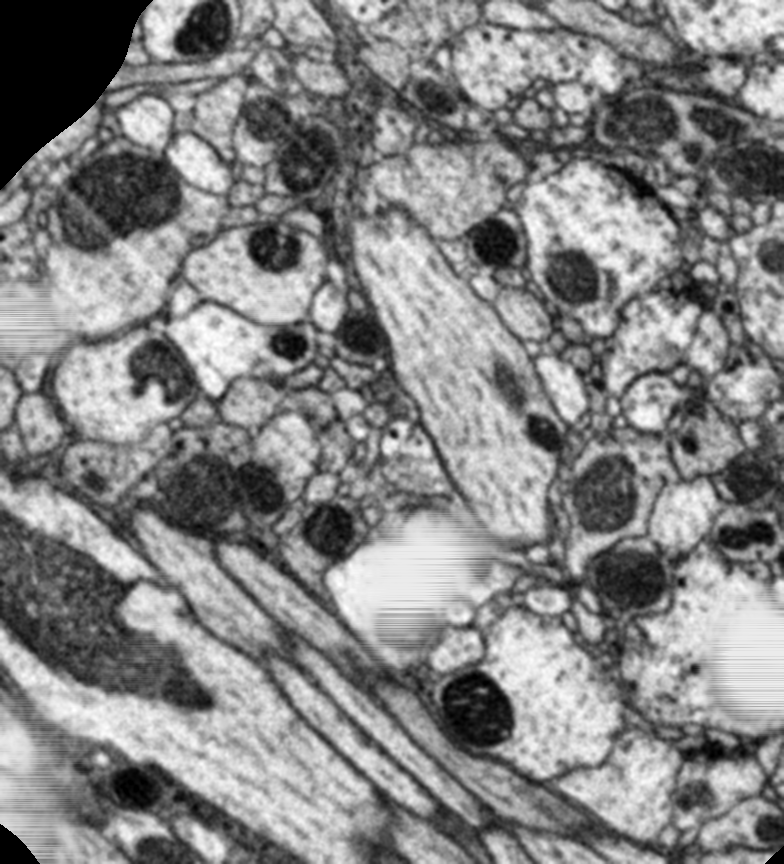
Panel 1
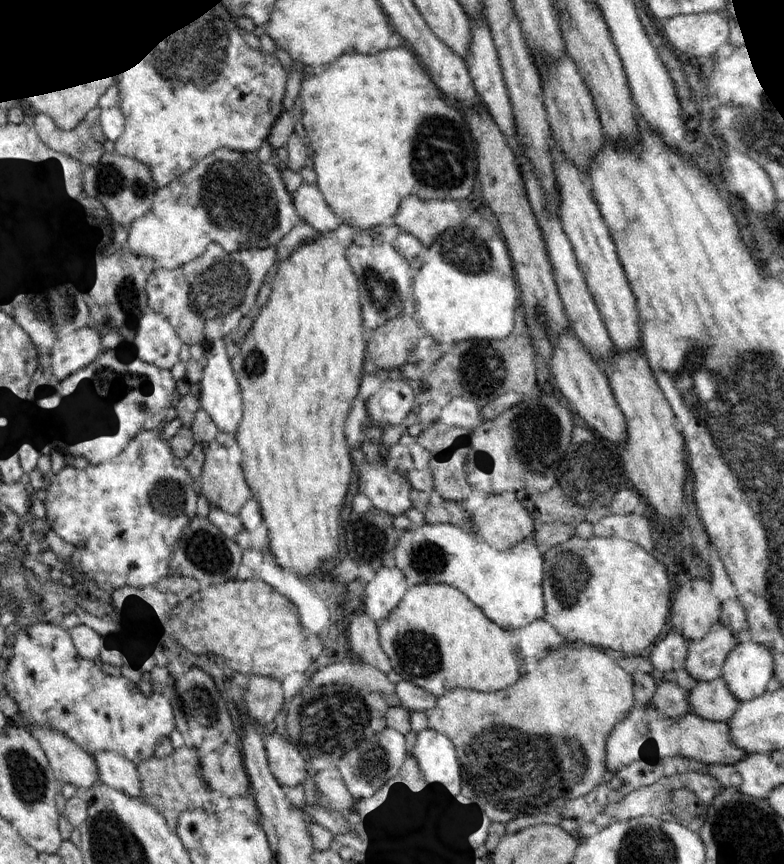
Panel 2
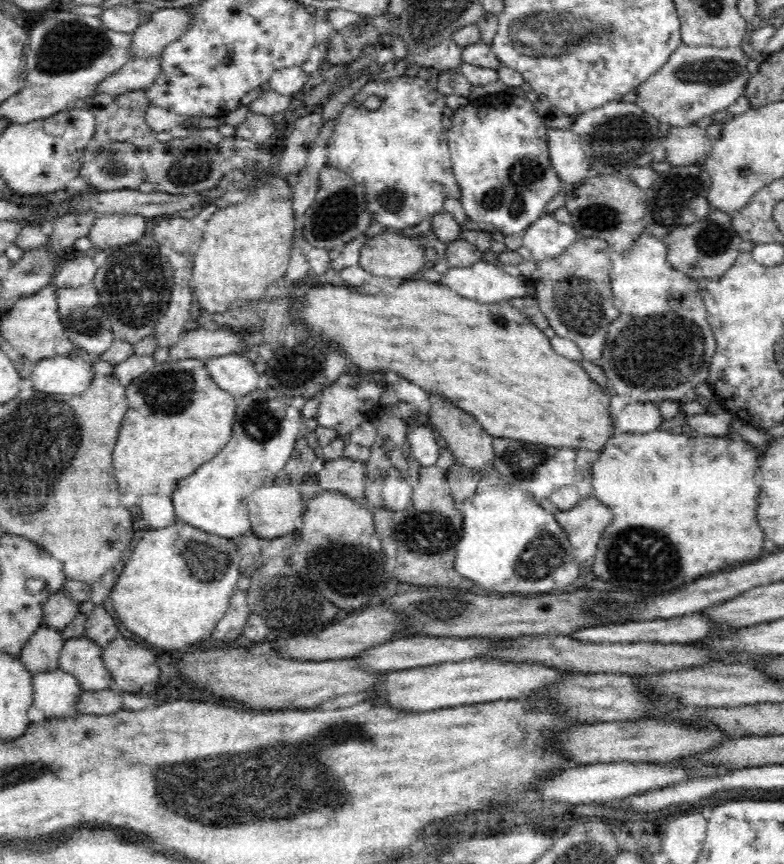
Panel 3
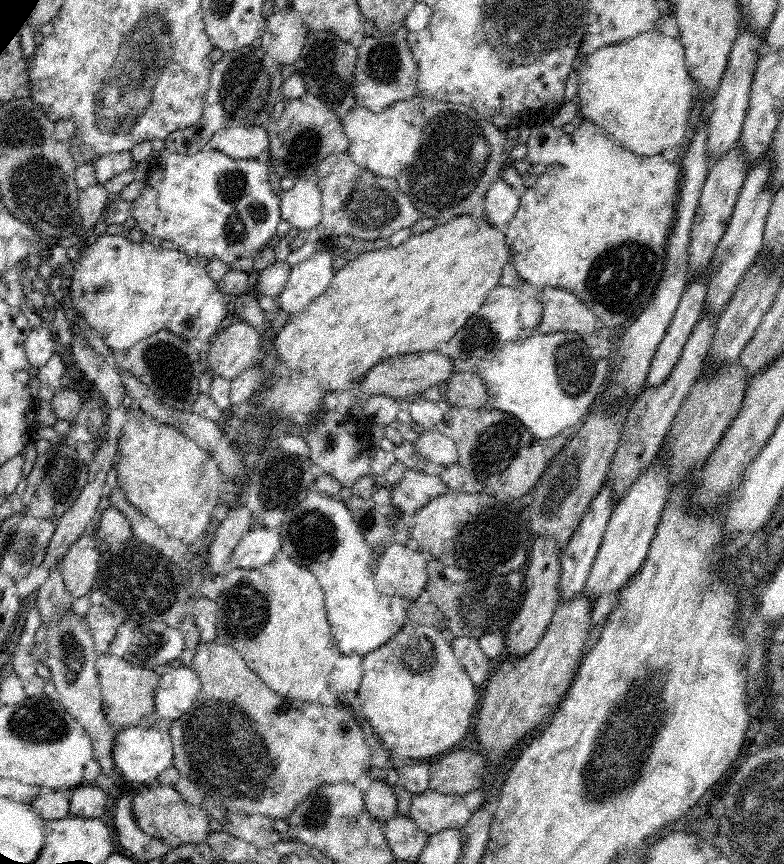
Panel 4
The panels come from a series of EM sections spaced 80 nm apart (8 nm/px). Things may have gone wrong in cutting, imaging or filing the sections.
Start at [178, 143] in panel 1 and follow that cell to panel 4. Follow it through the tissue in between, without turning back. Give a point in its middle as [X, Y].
[177, 689]

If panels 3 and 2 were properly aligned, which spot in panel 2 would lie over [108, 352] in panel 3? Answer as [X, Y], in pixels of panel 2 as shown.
[399, 727]

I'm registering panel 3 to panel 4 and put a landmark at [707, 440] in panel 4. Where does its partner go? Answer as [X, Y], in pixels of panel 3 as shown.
[539, 711]

